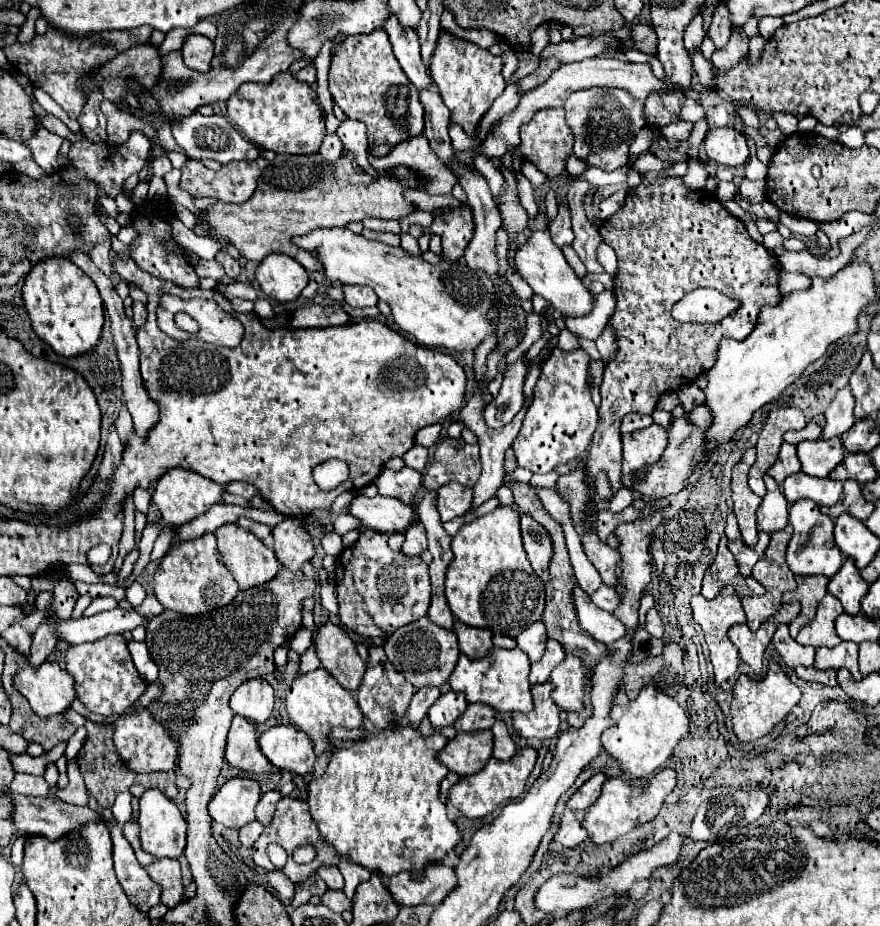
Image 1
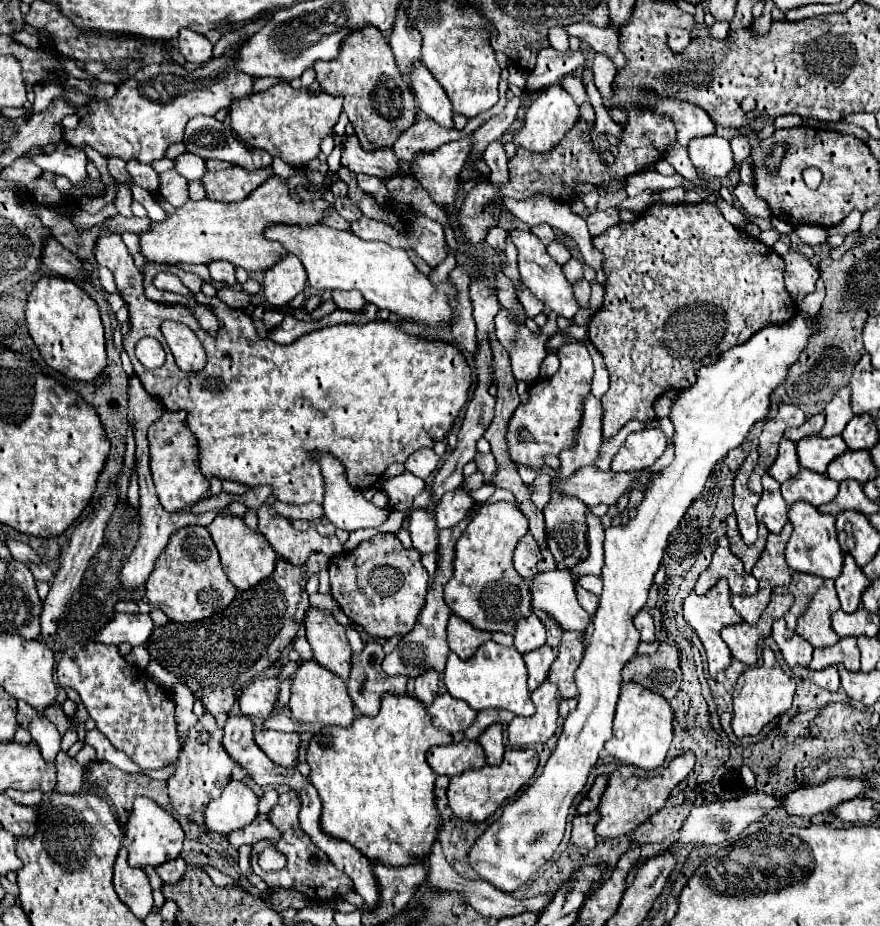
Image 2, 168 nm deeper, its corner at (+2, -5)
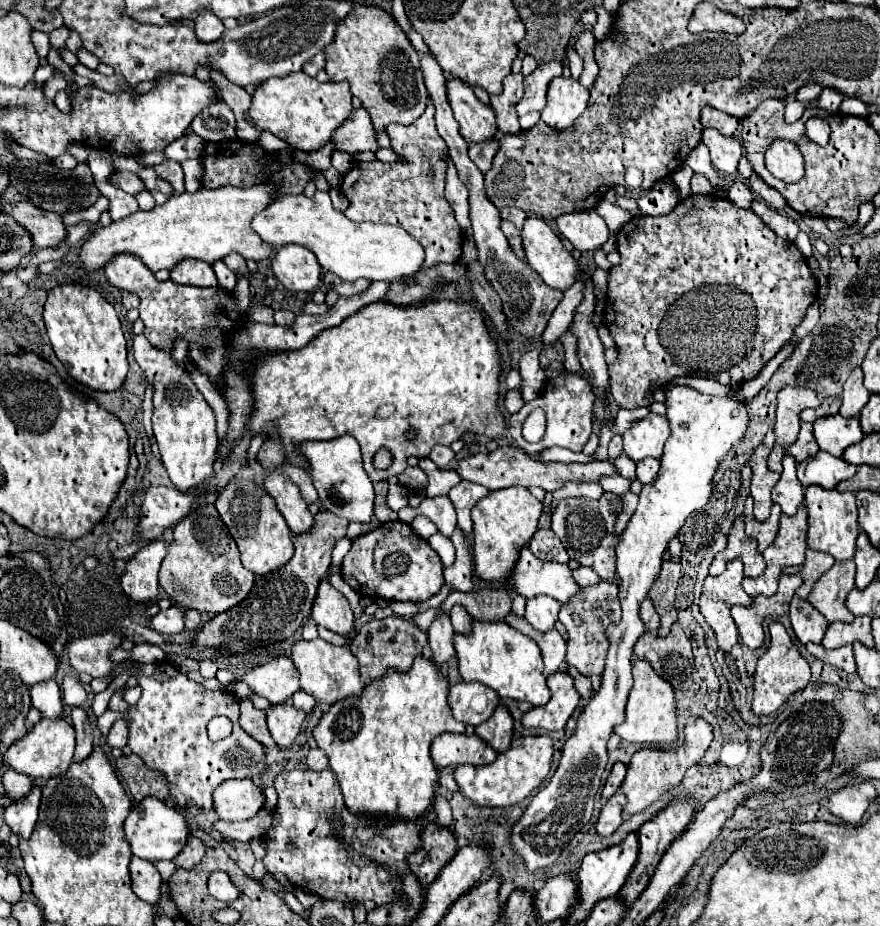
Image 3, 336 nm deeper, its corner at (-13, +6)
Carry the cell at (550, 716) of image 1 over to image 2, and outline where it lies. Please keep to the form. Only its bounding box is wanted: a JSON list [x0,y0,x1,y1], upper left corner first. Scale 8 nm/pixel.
[507,681,559,747]

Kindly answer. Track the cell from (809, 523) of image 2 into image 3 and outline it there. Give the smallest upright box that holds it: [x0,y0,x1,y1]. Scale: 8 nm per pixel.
[804,486,860,560]

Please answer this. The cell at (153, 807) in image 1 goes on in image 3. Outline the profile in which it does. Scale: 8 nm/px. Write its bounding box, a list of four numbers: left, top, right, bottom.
[124,796,190,862]

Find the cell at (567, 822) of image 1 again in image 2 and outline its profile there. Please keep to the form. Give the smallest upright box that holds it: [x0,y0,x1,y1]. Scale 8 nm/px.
[571,811,599,849]

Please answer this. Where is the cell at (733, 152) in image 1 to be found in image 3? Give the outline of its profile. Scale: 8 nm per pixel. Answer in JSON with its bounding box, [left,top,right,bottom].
[702,128,742,174]

